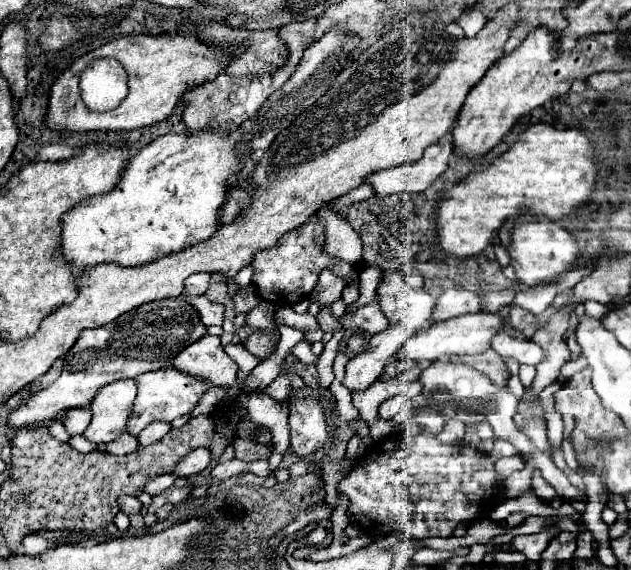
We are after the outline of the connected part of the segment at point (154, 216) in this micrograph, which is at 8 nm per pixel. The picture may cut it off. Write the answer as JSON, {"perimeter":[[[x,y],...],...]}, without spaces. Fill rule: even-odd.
{"perimeter":[[[205,130],[203,134],[199,136],[185,136],[185,134],[165,134],[161,138],[157,138],[155,142],[151,142],[149,146],[141,148],[135,156],[129,158],[128,164],[121,176],[121,179],[115,190],[107,192],[107,194],[99,194],[99,196],[91,196],[91,198],[85,198],[83,202],[79,202],[71,212],[67,212],[63,218],[61,218],[61,252],[63,252],[63,258],[65,262],[69,262],[71,266],[83,270],[85,266],[95,266],[95,264],[101,264],[101,262],[119,262],[121,266],[141,266],[141,264],[147,264],[147,262],[153,262],[155,258],[161,258],[169,252],[177,252],[177,250],[183,250],[187,246],[193,246],[197,242],[203,242],[207,240],[209,236],[213,236],[213,232],[219,228],[219,208],[221,204],[225,202],[225,194],[231,186],[235,186],[235,182],[231,182],[231,176],[233,174],[239,174],[241,172],[241,160],[237,156],[237,142],[233,138],[233,134],[227,134],[223,130]]]}

